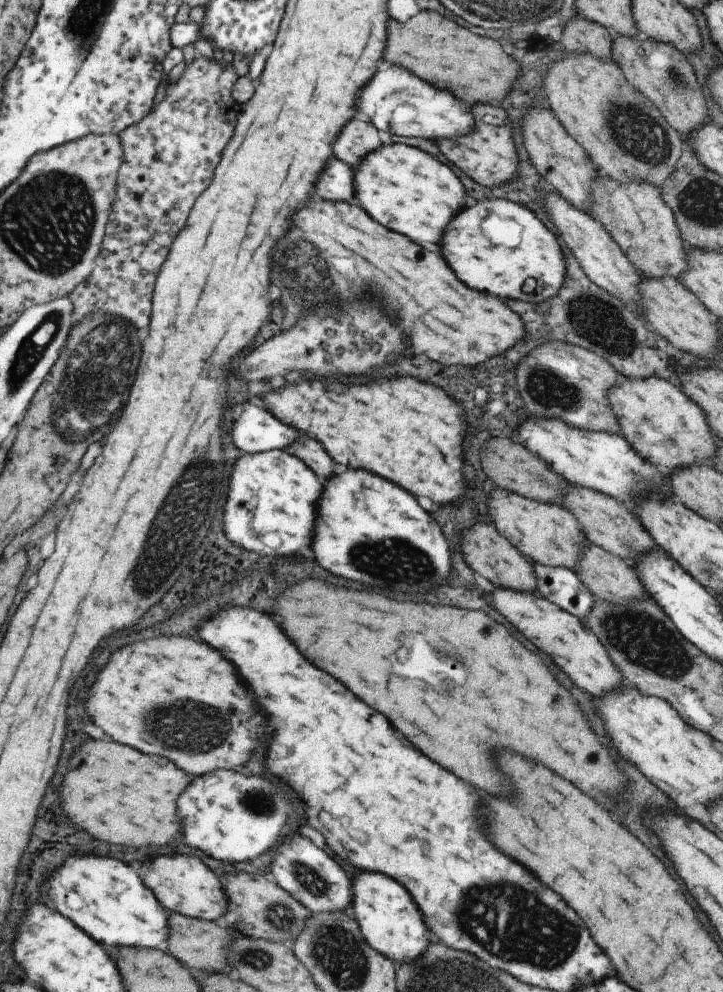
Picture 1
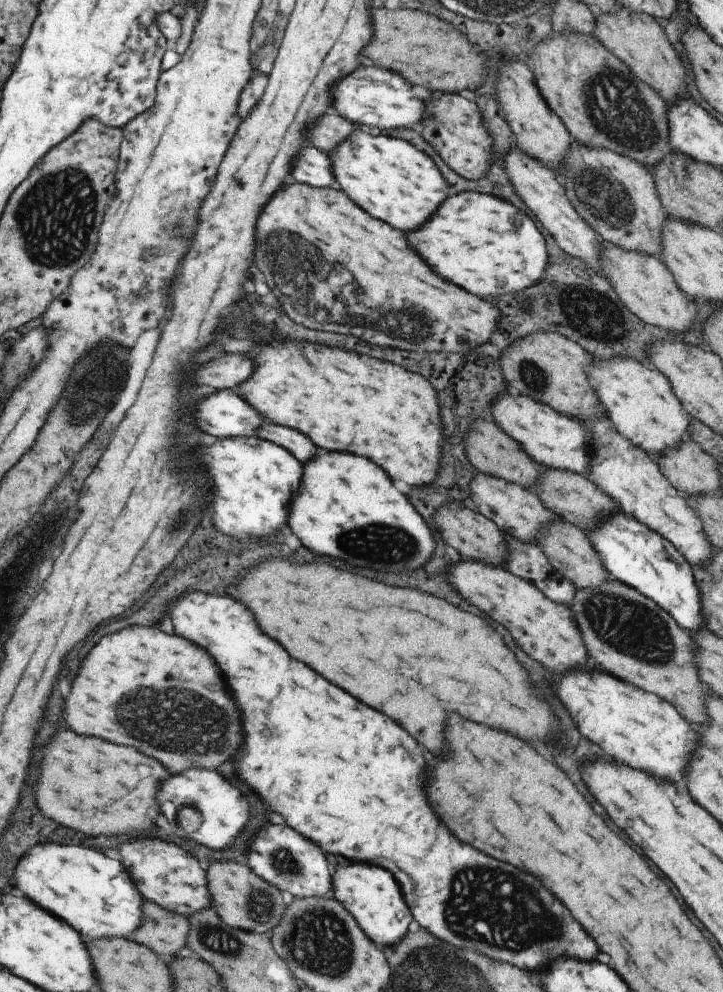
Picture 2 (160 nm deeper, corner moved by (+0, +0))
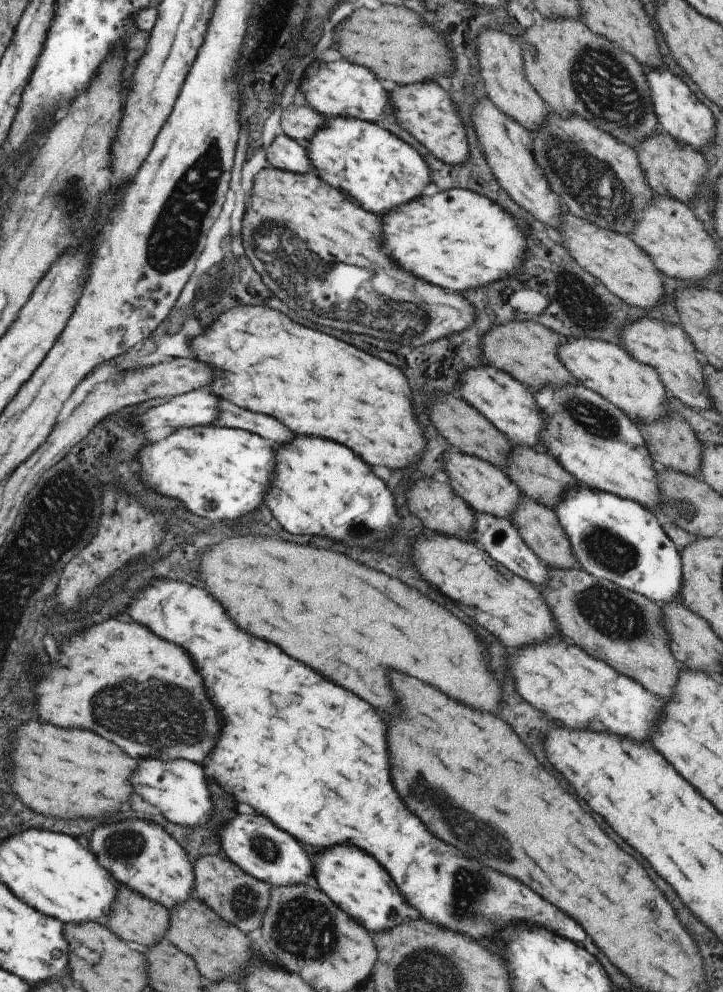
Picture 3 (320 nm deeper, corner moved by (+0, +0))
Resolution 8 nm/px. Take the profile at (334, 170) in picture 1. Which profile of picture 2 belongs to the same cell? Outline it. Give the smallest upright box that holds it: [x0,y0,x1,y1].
[291,146,340,190]

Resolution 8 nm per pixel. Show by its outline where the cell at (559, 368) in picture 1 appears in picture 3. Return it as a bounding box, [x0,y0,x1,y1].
[480,318,576,389]

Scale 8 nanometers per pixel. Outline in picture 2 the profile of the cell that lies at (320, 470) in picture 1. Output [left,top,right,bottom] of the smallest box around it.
[255,422,315,464]

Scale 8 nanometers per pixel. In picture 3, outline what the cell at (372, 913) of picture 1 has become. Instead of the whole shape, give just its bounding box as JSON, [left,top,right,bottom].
[310,846,419,934]

